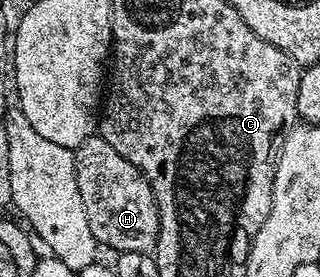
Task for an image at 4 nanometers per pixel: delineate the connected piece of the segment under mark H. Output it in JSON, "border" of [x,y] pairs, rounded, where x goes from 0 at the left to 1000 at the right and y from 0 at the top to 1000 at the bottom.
{"border":[[[288,491],[263,505],[234,542],[234,617],[241,621],[241,693],[253,693],[253,736],[266,751],[266,794],[278,794],[278,838],[291,838],[313,892],[350,888],[359,910],[441,910],[472,917],[497,848],[497,755],[478,708],[466,650],[353,520],[316,491]]]}

